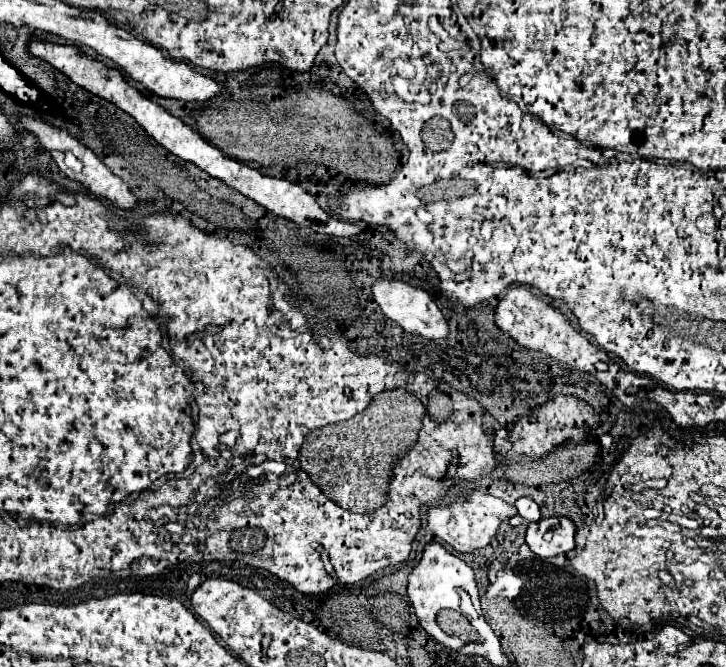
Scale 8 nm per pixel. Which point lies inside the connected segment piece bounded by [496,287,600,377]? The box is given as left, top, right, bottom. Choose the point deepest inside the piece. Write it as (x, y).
(535, 323)

